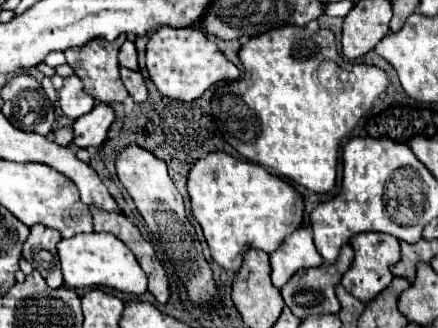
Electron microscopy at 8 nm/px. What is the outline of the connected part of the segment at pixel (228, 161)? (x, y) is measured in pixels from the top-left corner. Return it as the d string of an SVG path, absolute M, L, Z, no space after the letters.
M225 151L197 159L187 175L191 215L203 229L213 261L227 271L237 271L247 249L273 253L281 241L303 221L303 199L283 179L261 165L241 161Z

